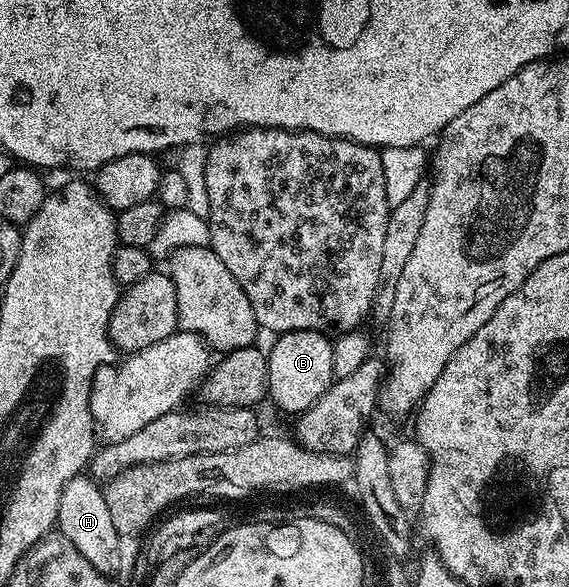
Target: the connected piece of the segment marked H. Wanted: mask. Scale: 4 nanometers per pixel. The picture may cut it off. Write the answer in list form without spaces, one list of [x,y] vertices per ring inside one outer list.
[[[89,475],[72,477],[63,487],[63,495],[59,499],[56,528],[60,536],[65,537],[95,567],[95,571],[114,570],[116,545],[123,540],[122,534],[115,531],[115,523],[111,520],[111,511],[107,508],[107,499],[102,486]]]

